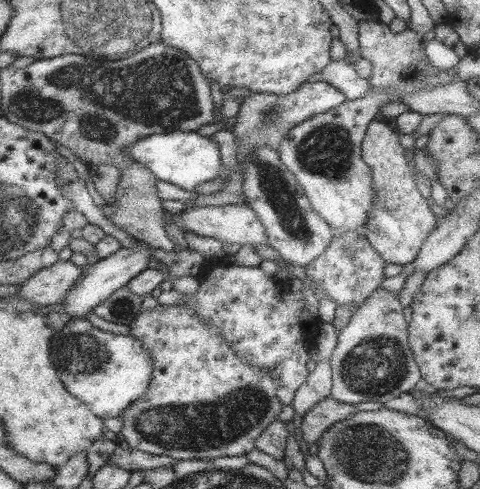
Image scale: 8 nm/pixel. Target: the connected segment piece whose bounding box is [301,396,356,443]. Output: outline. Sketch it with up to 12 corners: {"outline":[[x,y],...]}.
{"outline":[[322,398],[303,416],[302,440],[323,432],[354,413],[352,404]]}

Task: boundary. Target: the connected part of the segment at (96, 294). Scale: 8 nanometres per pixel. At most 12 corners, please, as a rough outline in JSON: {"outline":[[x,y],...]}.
{"outline":[[137,241],[94,265],[61,304],[84,318],[147,270],[150,244]]}

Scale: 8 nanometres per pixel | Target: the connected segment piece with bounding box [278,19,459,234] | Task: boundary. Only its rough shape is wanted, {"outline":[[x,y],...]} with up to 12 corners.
{"outline":[[359,22],[370,91],[294,126],[279,159],[334,228],[374,202],[362,143],[380,106],[458,80],[423,34]]}

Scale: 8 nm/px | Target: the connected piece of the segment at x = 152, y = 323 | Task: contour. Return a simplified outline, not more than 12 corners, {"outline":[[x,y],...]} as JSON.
{"outline":[[192,309],[130,323],[150,352],[130,447],[243,456],[283,407],[274,379]]}

